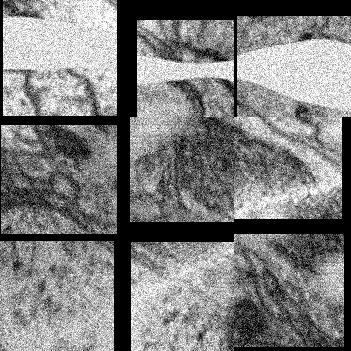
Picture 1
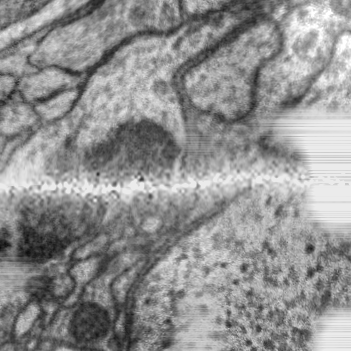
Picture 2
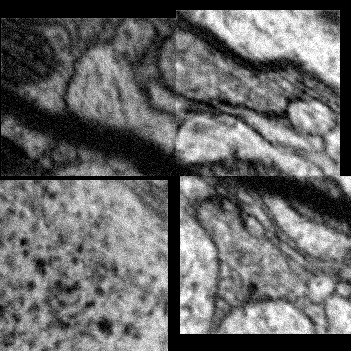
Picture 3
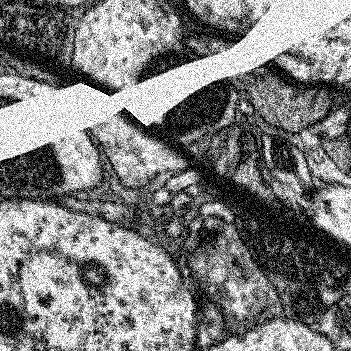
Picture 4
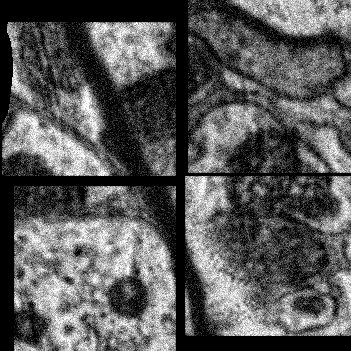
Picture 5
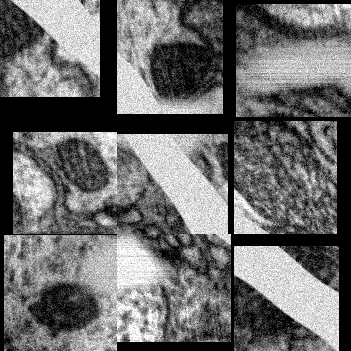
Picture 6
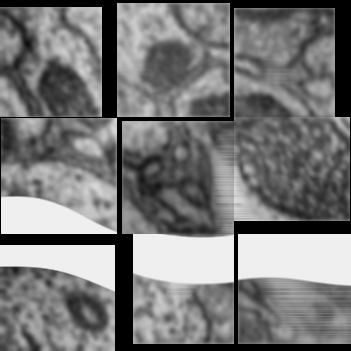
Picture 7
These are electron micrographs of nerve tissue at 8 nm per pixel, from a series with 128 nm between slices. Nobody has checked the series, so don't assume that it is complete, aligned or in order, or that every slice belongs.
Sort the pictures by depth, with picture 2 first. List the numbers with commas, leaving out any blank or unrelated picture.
2, 1, 3, 7, 6, 5, 4

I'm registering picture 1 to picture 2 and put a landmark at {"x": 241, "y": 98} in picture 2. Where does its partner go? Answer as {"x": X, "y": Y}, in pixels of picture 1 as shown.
{"x": 106, "y": 104}

